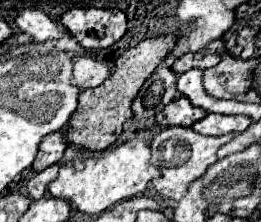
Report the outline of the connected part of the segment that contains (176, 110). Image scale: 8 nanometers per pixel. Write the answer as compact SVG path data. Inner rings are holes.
M178 97L176 101L172 101L170 105L166 105L156 115L156 123L164 125L164 127L170 127L170 125L192 127L202 117L206 117L204 109L194 109L194 105L190 105L190 101L186 101L186 97Z

